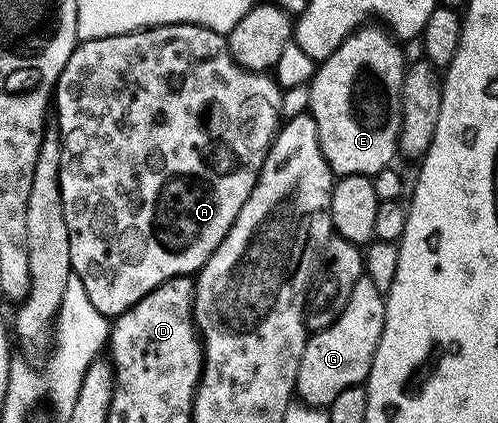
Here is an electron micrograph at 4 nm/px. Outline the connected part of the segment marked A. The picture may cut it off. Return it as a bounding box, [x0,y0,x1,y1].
[51,23,282,317]

